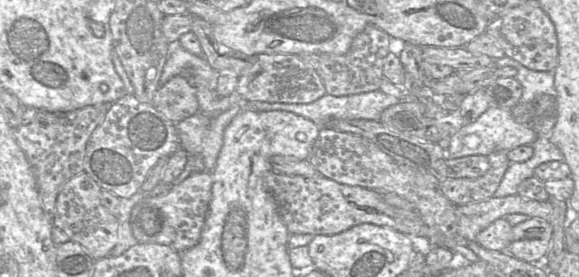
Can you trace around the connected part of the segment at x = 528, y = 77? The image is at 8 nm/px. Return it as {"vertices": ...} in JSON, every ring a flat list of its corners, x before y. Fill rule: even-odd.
{"vertices":[[504,56,494,61,494,68,514,67,517,70,515,79,522,85,522,96,519,103,529,103,541,95,556,96,553,72,530,70,519,62]]}

